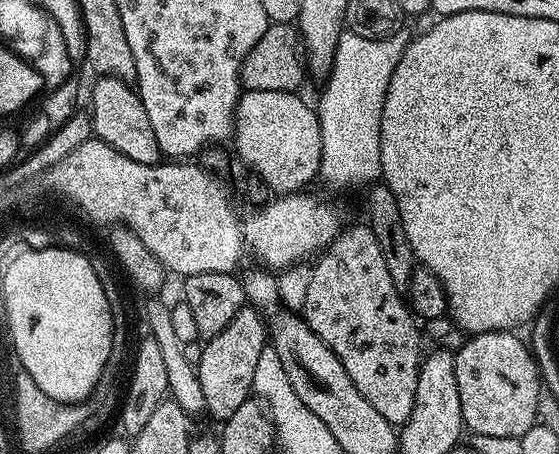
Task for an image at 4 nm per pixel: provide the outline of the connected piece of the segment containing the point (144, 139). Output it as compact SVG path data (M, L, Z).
M104 76L96 79L93 91L89 94L87 113L93 123L93 134L102 142L111 144L111 148L124 150L125 155L139 164L158 165L163 155L155 140L155 132L151 129L151 120L147 120L147 108L143 108L143 100L130 83L118 78Z

